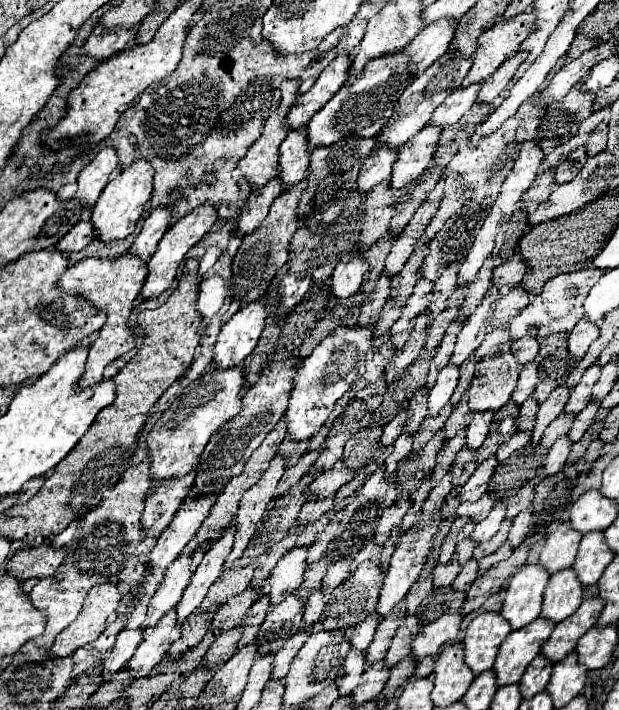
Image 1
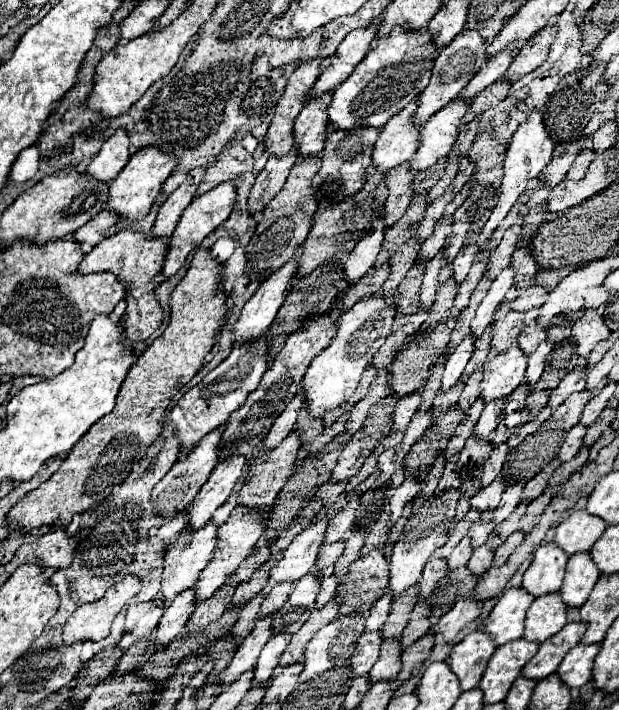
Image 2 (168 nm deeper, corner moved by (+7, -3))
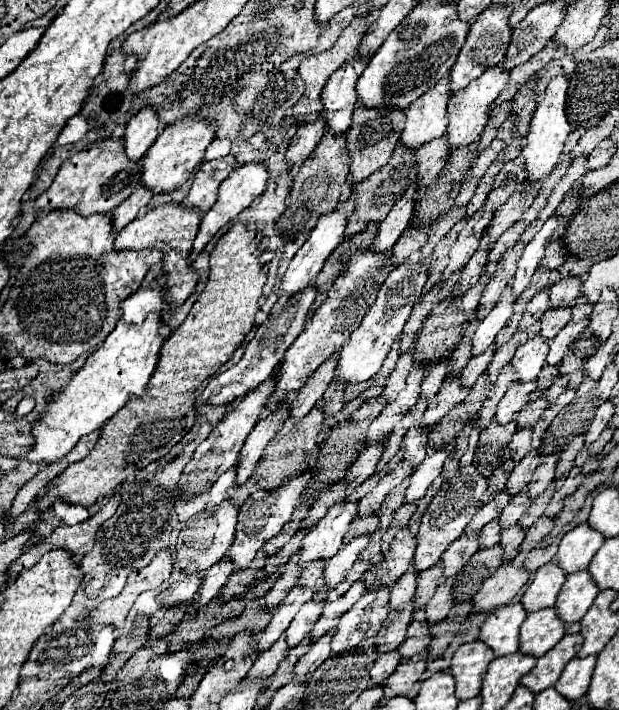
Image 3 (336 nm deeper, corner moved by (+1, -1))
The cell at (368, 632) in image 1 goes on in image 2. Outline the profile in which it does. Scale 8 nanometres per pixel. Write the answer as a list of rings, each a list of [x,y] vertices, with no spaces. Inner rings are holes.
[[[384,594],[372,608],[370,608],[370,612],[368,612],[368,616],[364,618],[366,622],[364,622],[364,632],[372,632],[372,630],[380,630],[382,628],[382,624],[384,624],[384,620],[386,620],[386,616],[388,616],[388,610],[390,610],[390,604],[392,604],[392,596],[390,594]]]

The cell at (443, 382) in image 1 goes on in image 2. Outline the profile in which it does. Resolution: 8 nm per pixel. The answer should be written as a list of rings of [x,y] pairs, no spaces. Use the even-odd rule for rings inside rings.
[[[466,336],[466,338],[458,344],[458,348],[448,356],[448,362],[446,362],[446,366],[444,366],[442,386],[440,386],[438,392],[446,392],[448,388],[452,388],[452,386],[458,382],[458,378],[460,378],[462,372],[464,372],[466,362],[468,362],[470,356],[472,356],[472,350],[474,350],[474,338],[472,338],[472,336]]]

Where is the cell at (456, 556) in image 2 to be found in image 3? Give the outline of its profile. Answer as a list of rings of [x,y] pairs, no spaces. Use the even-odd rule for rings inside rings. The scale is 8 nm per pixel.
[[[492,520],[490,524],[486,524],[482,528],[482,538],[480,538],[480,544],[482,548],[490,548],[494,544],[500,542],[500,534],[502,534],[502,526],[500,526],[500,520]]]

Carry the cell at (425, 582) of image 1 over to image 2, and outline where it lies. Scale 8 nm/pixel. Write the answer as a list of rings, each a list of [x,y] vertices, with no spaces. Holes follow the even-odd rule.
[[[430,558],[428,564],[424,566],[422,578],[418,582],[418,598],[428,598],[438,584],[440,578],[446,576],[446,560],[440,558]]]

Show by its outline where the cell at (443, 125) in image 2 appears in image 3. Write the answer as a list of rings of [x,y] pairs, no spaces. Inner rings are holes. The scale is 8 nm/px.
[[[494,66],[494,68],[488,68],[486,74],[476,78],[476,82],[470,82],[464,90],[460,90],[452,96],[452,100],[448,104],[450,124],[446,130],[446,138],[448,138],[450,148],[468,146],[482,134],[482,130],[490,118],[490,106],[498,98],[498,94],[504,90],[504,86],[508,84],[508,78],[510,78],[508,70],[504,70],[502,66]]]

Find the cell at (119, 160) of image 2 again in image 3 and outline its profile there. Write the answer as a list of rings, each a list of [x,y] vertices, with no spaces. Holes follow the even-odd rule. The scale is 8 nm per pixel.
[[[144,108],[140,110],[128,124],[124,134],[124,148],[130,160],[138,160],[146,154],[146,150],[156,142],[160,134],[160,120],[156,118],[156,110]]]

